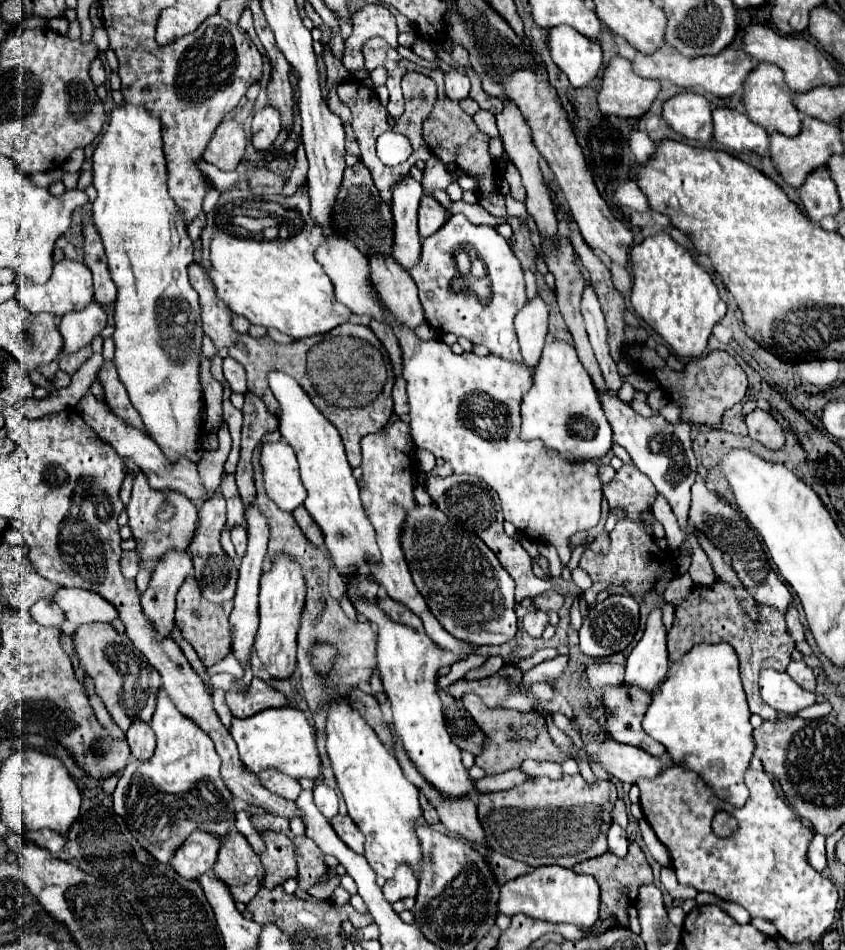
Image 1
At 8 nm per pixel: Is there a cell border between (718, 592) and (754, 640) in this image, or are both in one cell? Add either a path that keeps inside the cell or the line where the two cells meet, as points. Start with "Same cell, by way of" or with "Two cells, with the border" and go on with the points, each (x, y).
Same cell, by way of (730, 598)

